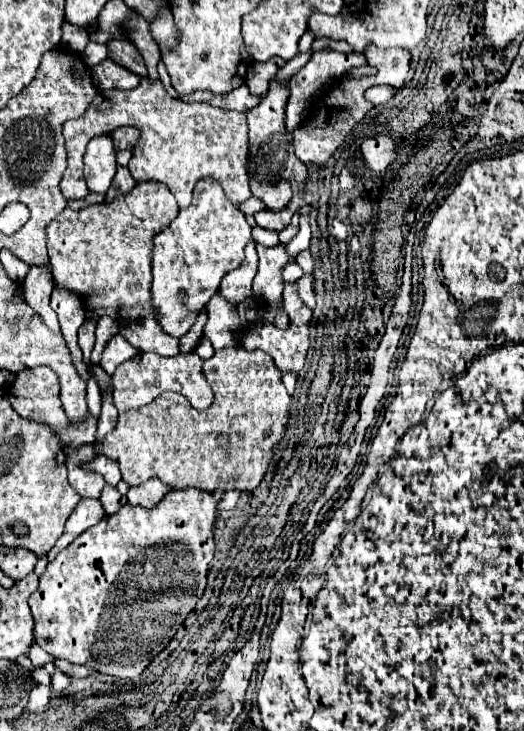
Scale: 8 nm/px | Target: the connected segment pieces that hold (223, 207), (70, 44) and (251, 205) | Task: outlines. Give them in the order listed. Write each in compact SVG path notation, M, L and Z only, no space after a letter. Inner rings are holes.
M202 178L196 184L192 204L186 210L180 210L178 218L166 226L154 242L152 304L164 332L178 338L188 332L198 310L218 292L220 280L244 260L244 246L252 238L250 230L244 214L226 200L218 182ZM180 290L186 292L186 300L178 298Z
M64 20L62 24L62 40L60 40L60 46L64 50L70 50L70 52L84 52L88 44L88 38L86 38L86 30L84 28L78 28L78 26L72 26L70 22Z
M250 196L246 202L242 202L240 206L238 206L244 214L256 214L256 212L260 212L260 210L266 210L266 206L260 202L260 198L256 198L256 196Z

